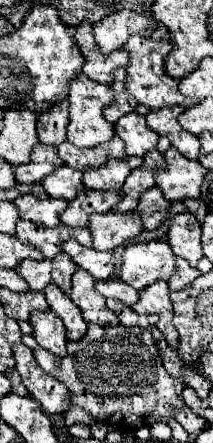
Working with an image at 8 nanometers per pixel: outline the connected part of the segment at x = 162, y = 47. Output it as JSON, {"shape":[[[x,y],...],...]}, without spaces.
{"shape":[[[134,35],[126,41],[126,45],[122,49],[128,51],[128,55],[130,55],[130,61],[128,61],[128,67],[126,67],[126,73],[128,73],[126,89],[136,97],[138,103],[142,103],[150,109],[156,109],[156,107],[160,109],[160,107],[166,107],[166,105],[178,105],[178,107],[186,109],[186,107],[192,107],[196,103],[196,99],[180,95],[178,93],[178,81],[164,73],[164,55],[168,55],[172,51],[170,39],[152,41],[148,37]]]}

